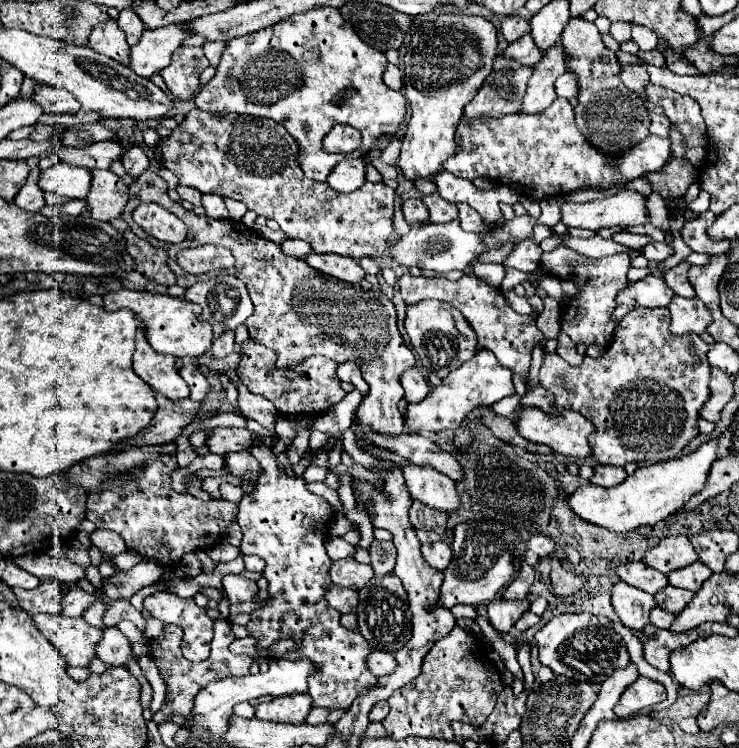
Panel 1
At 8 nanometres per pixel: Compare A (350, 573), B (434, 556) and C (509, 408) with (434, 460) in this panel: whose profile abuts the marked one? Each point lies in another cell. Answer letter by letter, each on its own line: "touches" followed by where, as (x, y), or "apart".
A: apart
B: apart
C: apart

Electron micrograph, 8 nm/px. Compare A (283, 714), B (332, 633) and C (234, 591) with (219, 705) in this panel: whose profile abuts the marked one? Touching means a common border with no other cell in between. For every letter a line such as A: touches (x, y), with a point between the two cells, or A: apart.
A: touches (290, 693)
B: touches (311, 661)
C: apart

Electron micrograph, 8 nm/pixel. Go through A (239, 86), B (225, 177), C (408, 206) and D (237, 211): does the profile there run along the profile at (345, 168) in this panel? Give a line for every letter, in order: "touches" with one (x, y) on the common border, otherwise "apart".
A: touches (340, 161)
B: touches (344, 192)
C: apart
D: apart

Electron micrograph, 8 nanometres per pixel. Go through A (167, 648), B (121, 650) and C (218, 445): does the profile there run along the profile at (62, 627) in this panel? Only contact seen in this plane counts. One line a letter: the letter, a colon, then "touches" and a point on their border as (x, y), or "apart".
A: apart
B: touches (97, 642)
C: apart

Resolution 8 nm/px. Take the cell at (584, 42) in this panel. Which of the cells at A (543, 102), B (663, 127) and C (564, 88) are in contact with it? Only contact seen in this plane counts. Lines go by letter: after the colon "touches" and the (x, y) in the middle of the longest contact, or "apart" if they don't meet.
A: touches (564, 55)
B: touches (650, 121)
C: touches (576, 81)

